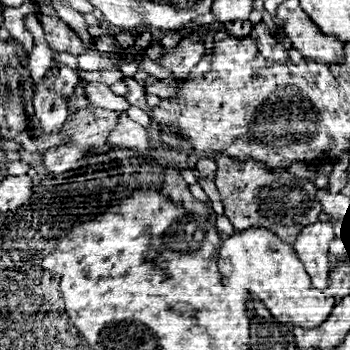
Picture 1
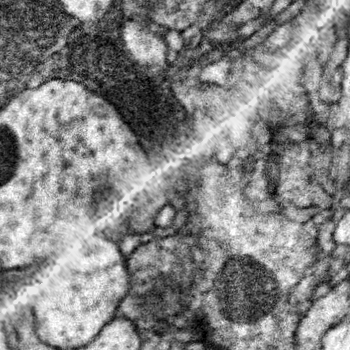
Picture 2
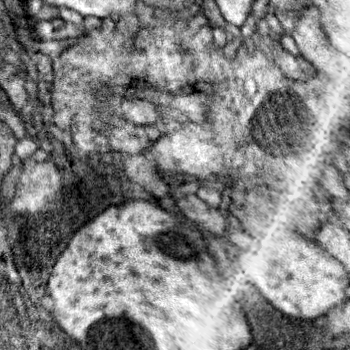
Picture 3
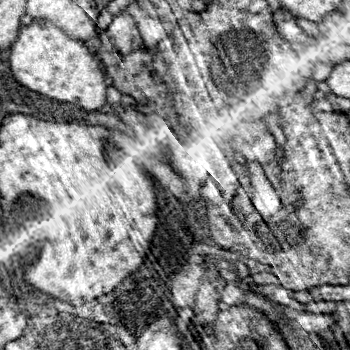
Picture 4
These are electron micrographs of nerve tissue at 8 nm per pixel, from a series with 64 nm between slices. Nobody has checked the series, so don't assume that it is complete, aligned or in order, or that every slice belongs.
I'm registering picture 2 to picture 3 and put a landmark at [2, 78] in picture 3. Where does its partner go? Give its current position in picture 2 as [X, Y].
[252, 1]

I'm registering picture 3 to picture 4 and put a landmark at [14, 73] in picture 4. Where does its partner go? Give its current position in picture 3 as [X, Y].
[297, 318]

